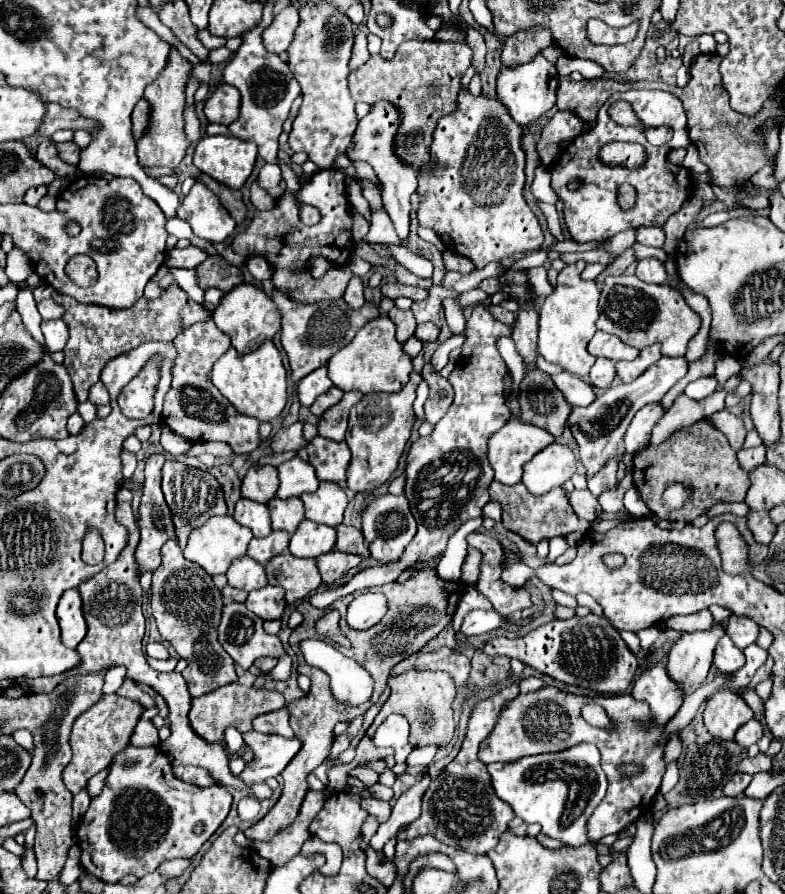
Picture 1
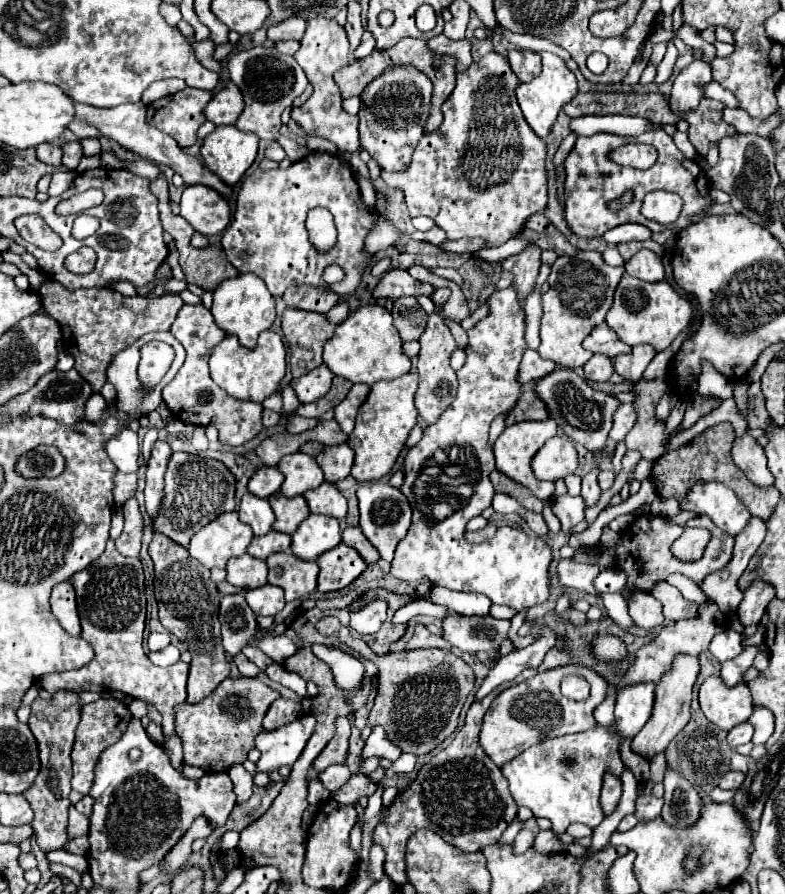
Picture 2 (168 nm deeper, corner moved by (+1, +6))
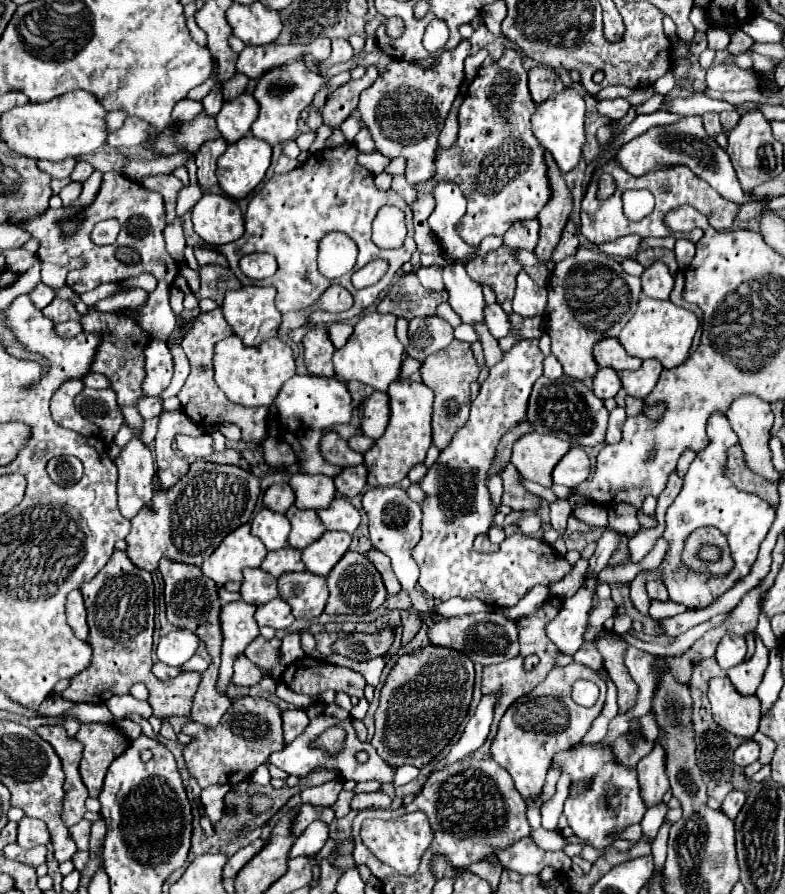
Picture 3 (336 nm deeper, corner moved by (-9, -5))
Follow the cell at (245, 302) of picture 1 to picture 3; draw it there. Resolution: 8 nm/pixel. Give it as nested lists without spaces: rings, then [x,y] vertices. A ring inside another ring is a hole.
[[[243,286],[239,290],[231,290],[225,294],[221,310],[227,324],[245,346],[259,346],[267,338],[277,336],[281,326],[281,312],[275,308],[275,288],[271,286]]]

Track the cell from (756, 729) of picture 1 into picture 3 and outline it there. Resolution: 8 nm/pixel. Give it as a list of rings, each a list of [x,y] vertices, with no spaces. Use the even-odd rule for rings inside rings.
[[[745,740],[745,742],[735,750],[735,756],[733,756],[735,764],[741,766],[741,768],[749,766],[749,764],[755,762],[757,758],[759,758],[759,744],[757,744],[755,740]]]

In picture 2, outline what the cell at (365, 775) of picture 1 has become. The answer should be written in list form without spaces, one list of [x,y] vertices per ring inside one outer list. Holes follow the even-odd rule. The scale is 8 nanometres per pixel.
[[[337,717],[335,727],[337,727],[337,731],[335,731],[333,739],[327,743],[327,747],[319,753],[319,757],[311,765],[317,773],[325,771],[333,763],[345,763],[347,741],[349,741],[349,735],[351,735],[351,723],[349,723],[347,717]]]

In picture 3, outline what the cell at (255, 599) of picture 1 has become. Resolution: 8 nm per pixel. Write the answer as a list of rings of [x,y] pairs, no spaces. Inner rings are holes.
[[[275,598],[267,604],[257,606],[255,620],[259,626],[271,626],[271,628],[279,630],[279,628],[289,628],[295,618],[291,614],[291,606],[285,600]]]

